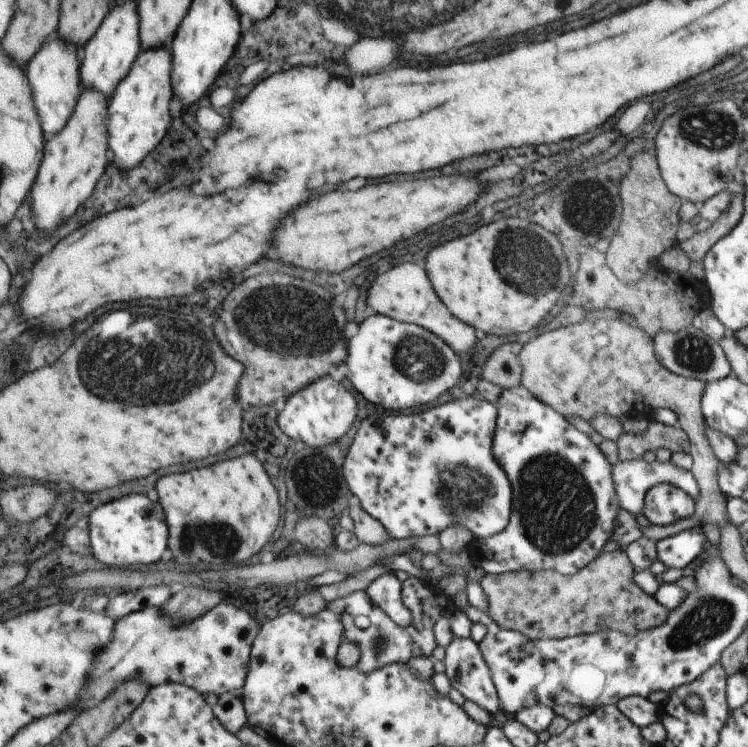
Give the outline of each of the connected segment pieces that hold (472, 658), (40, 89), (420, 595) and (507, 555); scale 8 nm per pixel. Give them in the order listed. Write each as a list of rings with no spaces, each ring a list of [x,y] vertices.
[[[453,637],[444,650],[444,675],[451,686],[458,690],[465,700],[484,708],[487,714],[494,714],[500,704],[478,644],[470,638]]]
[[[55,33],[45,42],[25,68],[29,82],[31,82],[31,88],[33,88],[33,100],[35,100],[35,108],[39,112],[39,118],[41,118],[41,128],[44,129],[45,140],[51,134],[57,135],[63,131],[71,120],[73,112],[76,111],[83,91],[81,80],[82,50],[83,48],[81,49],[75,44],[61,40],[61,36]]]
[[[409,576],[400,582],[400,595],[403,597],[405,608],[412,613],[412,620],[407,626],[395,624],[369,600],[365,591],[355,591],[347,596],[333,598],[328,608],[341,617],[345,627],[344,640],[357,644],[359,660],[357,670],[369,674],[389,664],[406,664],[408,660],[417,656],[431,657],[436,641],[433,638],[435,621],[450,611],[450,598],[440,592],[437,587],[423,582],[421,579]]]
[[[519,384],[507,389],[501,389],[499,392],[499,398],[495,402],[495,408],[497,409],[495,430],[493,430],[493,442],[491,444],[491,456],[493,460],[497,462],[497,466],[503,470],[503,474],[506,474],[507,482],[511,487],[511,514],[509,514],[507,526],[503,528],[503,531],[485,538],[485,540],[479,540],[478,542],[472,541],[468,547],[473,552],[473,563],[476,566],[481,567],[485,573],[500,574],[505,572],[519,572],[529,571],[533,572],[540,569],[555,570],[562,575],[573,575],[579,571],[580,568],[587,566],[601,553],[601,548],[609,540],[613,528],[615,528],[615,518],[621,510],[613,485],[615,482],[611,482],[612,470],[611,466],[607,464],[607,460],[603,458],[603,454],[599,452],[599,448],[579,430],[575,430],[569,422],[565,422],[565,418],[561,418],[560,413],[556,409],[546,405],[539,398],[536,398],[526,389],[523,385]]]

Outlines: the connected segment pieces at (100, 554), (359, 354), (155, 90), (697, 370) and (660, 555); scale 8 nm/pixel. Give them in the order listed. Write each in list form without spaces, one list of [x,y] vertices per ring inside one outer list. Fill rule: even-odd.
[[[129,494],[100,505],[89,516],[89,532],[93,546],[93,556],[107,566],[122,569],[124,566],[137,566],[137,564],[157,564],[168,562],[169,535],[167,516],[163,504],[159,500],[153,502],[149,496],[143,494]]]
[[[373,314],[358,324],[358,332],[351,337],[349,356],[345,360],[348,366],[346,377],[367,402],[379,404],[387,410],[409,410],[415,406],[425,406],[433,402],[441,392],[449,390],[459,380],[459,360],[455,358],[452,348],[439,340],[435,334],[413,323],[402,323],[388,316]]]
[[[163,48],[142,50],[128,76],[117,87],[117,96],[109,106],[109,150],[113,152],[113,164],[121,170],[139,166],[165,138],[171,116],[169,106],[173,94],[171,52]]]
[[[695,326],[685,327],[677,332],[663,332],[661,330],[652,337],[652,341],[655,345],[657,358],[666,369],[669,369],[669,372],[704,383],[719,380],[732,374],[732,366],[718,341],[709,338]]]
[[[699,525],[662,538],[654,543],[656,560],[668,569],[681,570],[701,552],[703,540],[706,538],[699,532]]]

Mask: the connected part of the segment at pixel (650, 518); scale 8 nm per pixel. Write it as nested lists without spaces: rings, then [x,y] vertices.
[[[659,482],[645,493],[641,514],[649,524],[667,526],[691,516],[694,506],[694,500],[684,489],[667,482]]]

